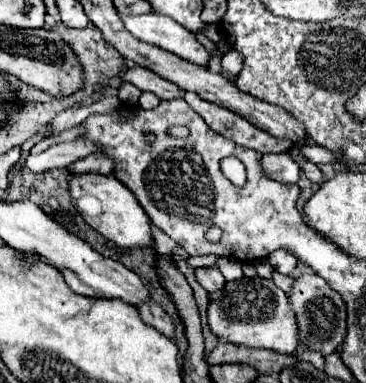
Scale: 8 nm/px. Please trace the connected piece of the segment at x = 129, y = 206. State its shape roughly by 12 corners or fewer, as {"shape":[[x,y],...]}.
{"shape":[[71,174],[71,204],[119,248],[151,248],[151,220],[115,176]]}

